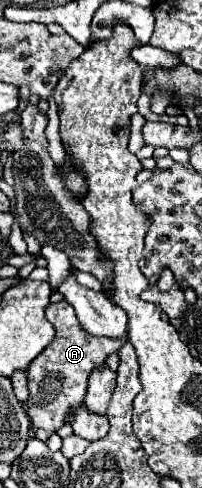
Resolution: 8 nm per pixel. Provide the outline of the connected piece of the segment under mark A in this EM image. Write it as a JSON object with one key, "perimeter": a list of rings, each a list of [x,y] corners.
{"perimeter":[[[67,301],[51,303],[47,307],[47,319],[57,329],[57,335],[51,345],[47,345],[35,361],[31,361],[27,375],[29,375],[29,401],[27,401],[27,413],[31,419],[31,425],[37,429],[37,439],[47,441],[61,425],[65,425],[69,413],[73,407],[83,403],[85,391],[87,391],[87,373],[95,369],[95,365],[105,365],[105,357],[109,353],[115,353],[123,343],[127,343],[127,335],[119,339],[109,337],[93,337],[89,335],[75,317],[73,307]]]}

